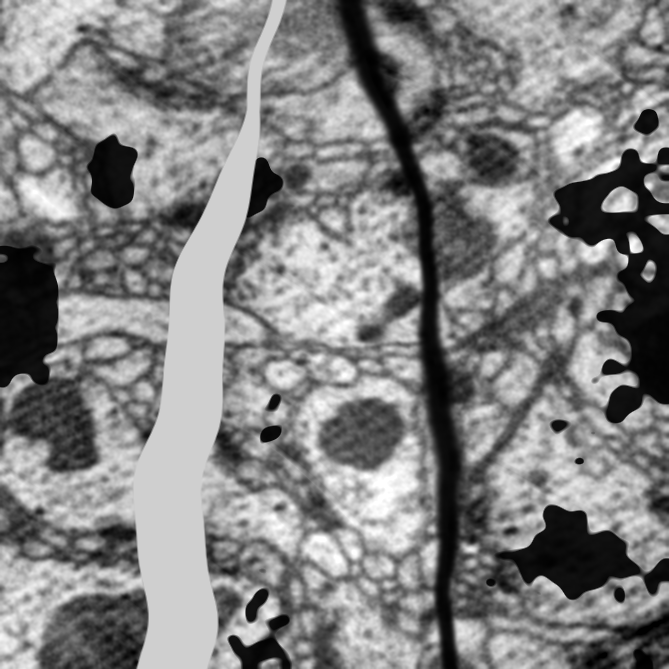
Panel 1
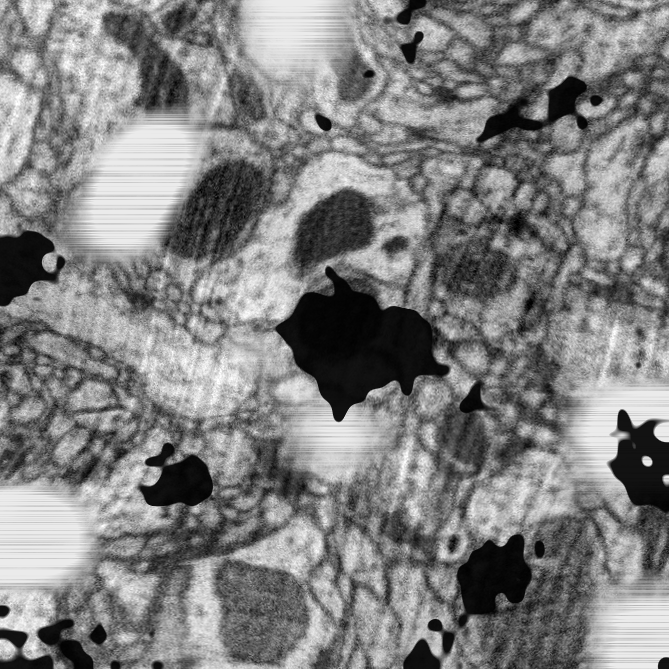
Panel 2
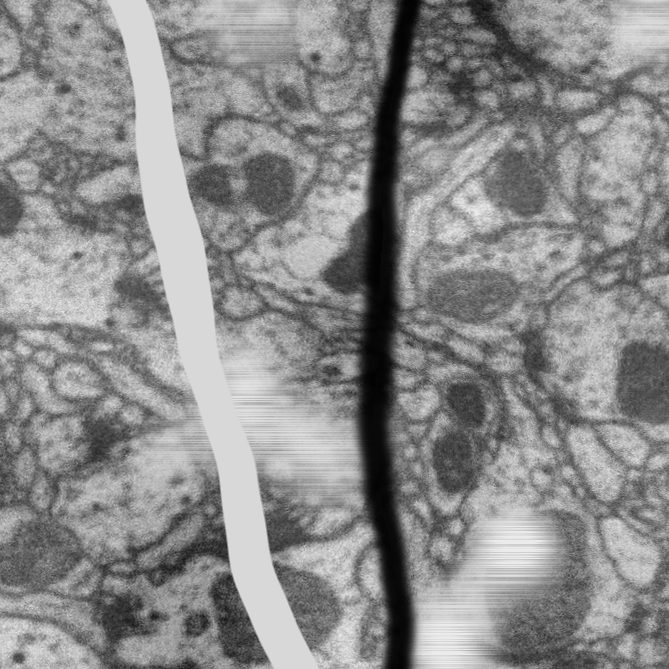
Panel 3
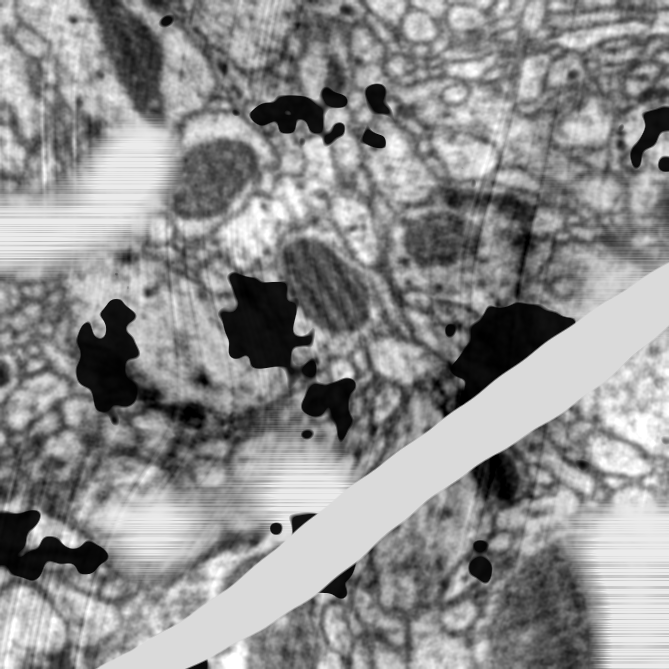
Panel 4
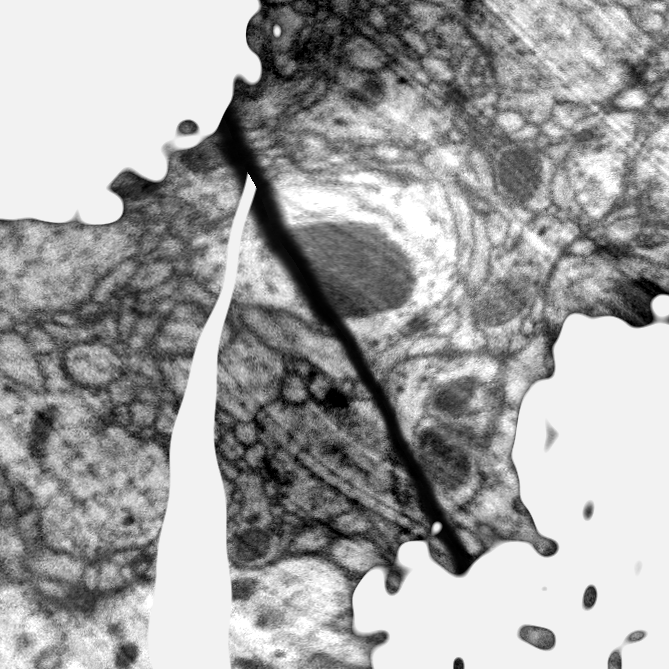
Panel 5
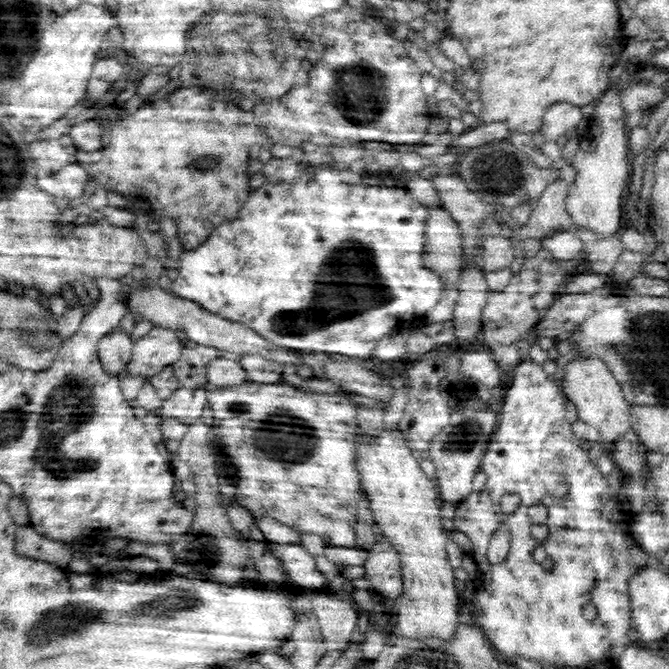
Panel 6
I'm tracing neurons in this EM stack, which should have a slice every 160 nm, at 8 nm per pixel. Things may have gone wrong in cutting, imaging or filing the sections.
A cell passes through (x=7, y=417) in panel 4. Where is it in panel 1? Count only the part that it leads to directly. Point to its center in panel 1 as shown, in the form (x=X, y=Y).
(x=102, y=347)

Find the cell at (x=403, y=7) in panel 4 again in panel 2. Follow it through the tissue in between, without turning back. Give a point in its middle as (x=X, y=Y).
(x=385, y=2)

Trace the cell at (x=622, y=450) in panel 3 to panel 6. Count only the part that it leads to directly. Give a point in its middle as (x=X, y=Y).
(x=664, y=429)

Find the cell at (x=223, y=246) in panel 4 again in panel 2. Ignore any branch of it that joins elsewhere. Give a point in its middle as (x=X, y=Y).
(x=350, y=212)

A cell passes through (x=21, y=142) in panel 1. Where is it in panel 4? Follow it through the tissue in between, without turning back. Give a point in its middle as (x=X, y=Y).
(x=6, y=150)

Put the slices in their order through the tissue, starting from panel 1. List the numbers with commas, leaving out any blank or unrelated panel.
1, 6, 5, 3, 2, 4

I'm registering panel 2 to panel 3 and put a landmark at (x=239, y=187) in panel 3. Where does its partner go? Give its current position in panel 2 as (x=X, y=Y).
(x=191, y=209)

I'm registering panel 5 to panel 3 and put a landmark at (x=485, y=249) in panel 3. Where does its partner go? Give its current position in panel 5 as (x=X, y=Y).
(x=509, y=241)

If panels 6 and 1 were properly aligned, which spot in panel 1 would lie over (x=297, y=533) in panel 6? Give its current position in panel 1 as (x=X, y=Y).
(x=349, y=532)

